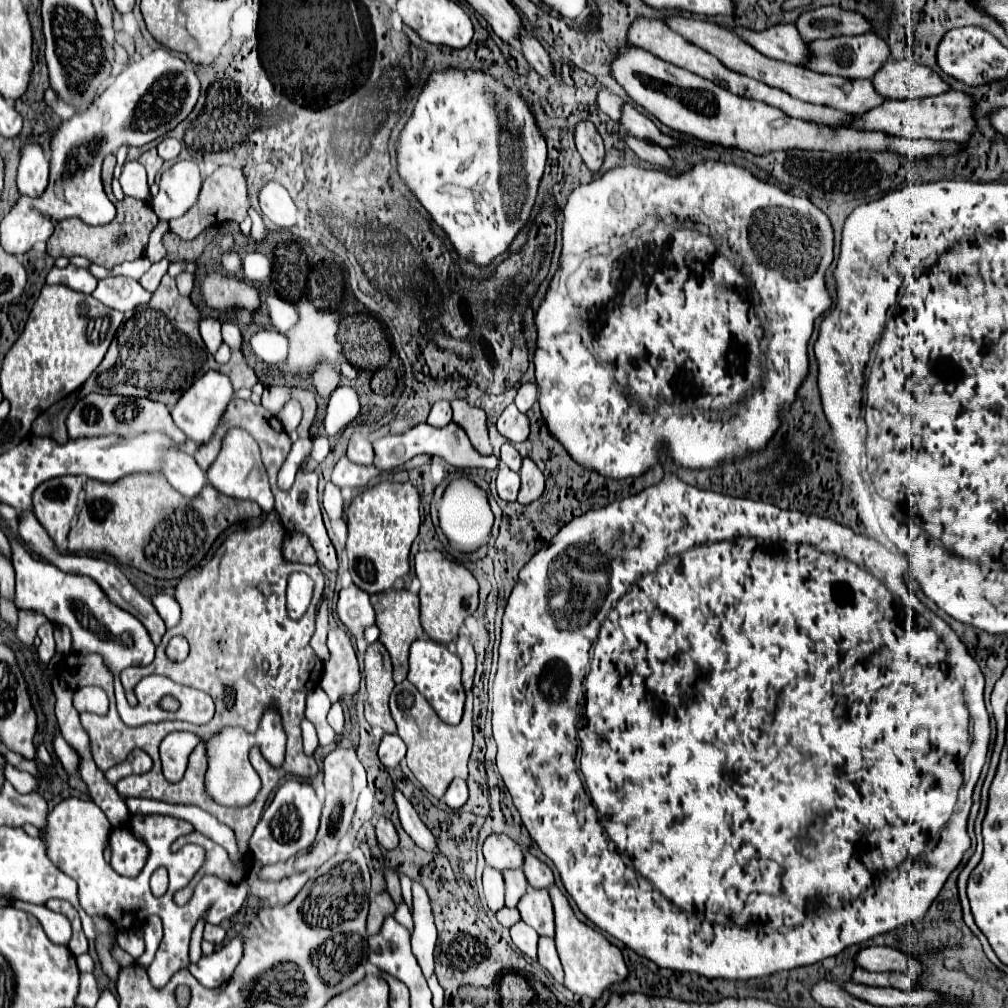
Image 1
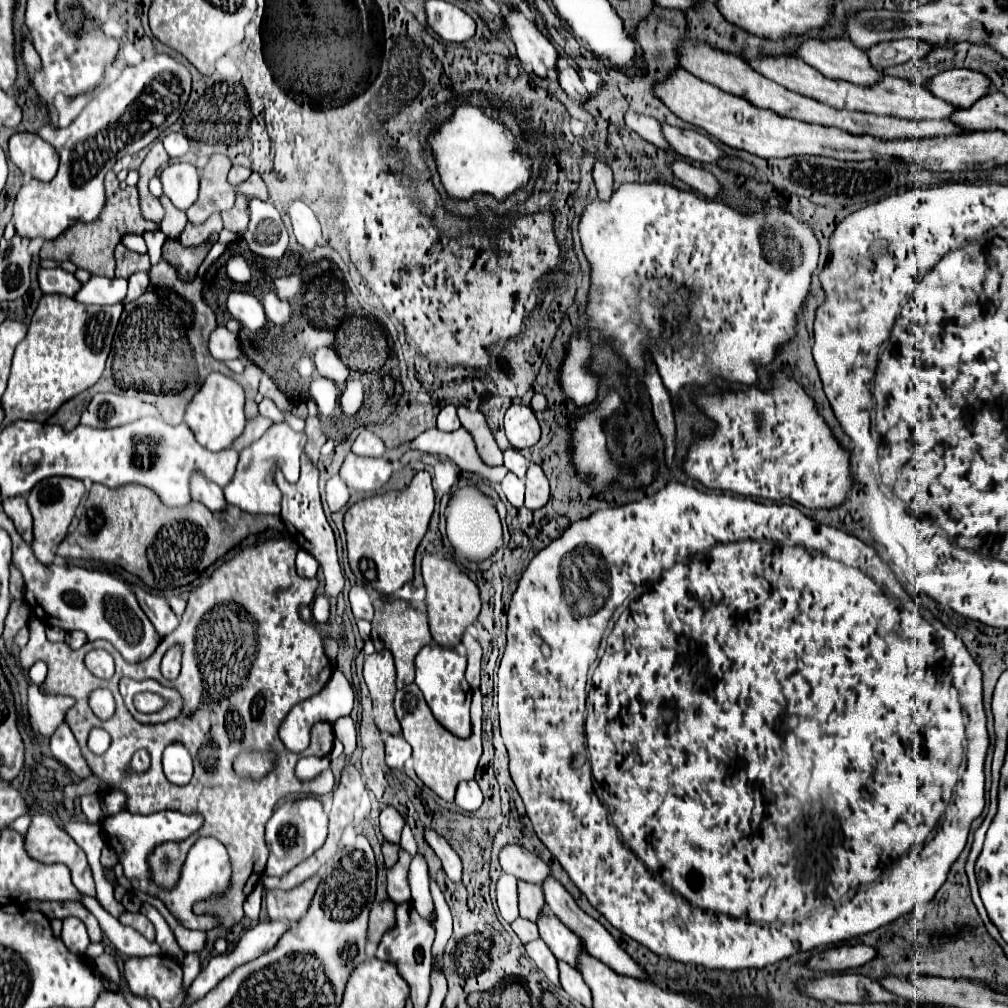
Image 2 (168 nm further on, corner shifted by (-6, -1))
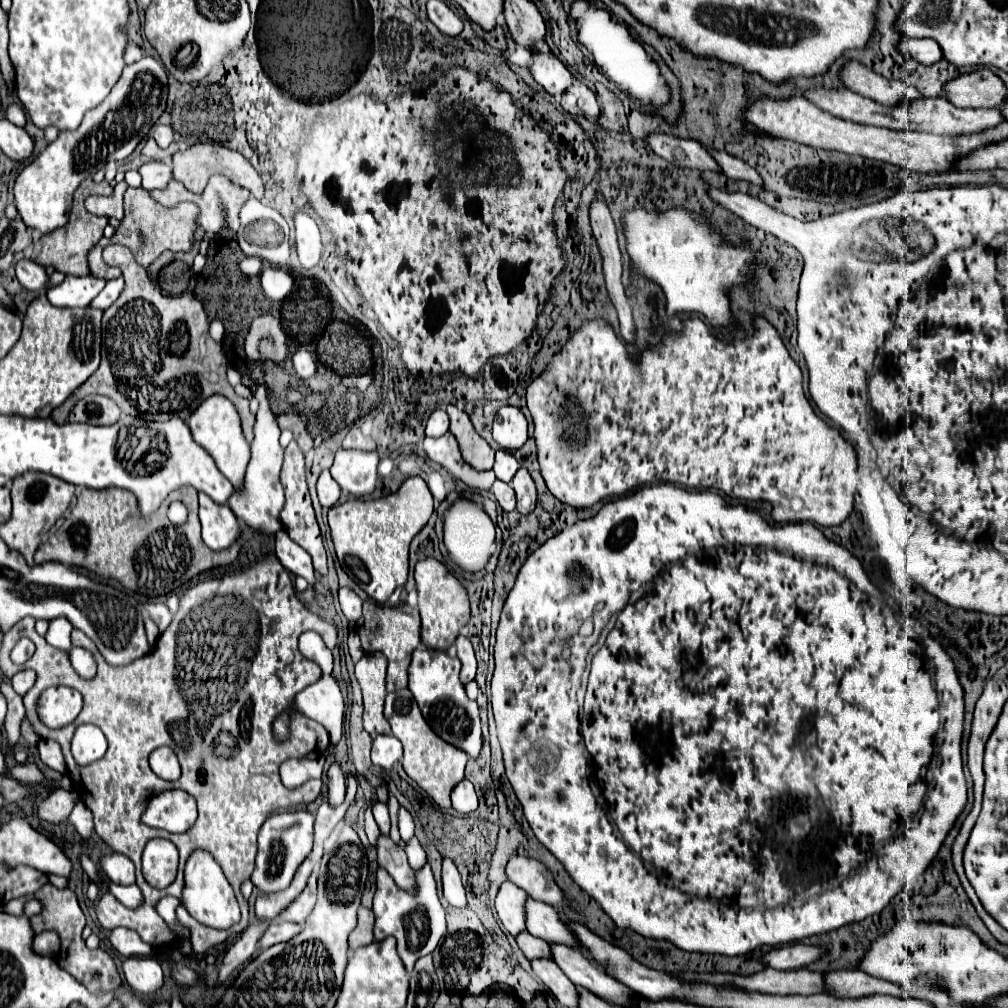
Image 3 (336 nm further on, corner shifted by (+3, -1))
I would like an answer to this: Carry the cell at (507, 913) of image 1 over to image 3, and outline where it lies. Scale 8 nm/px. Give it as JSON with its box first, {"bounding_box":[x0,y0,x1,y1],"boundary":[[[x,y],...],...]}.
{"bounding_box":[516,932,552,960],"boundary":[[[520,932],[520,936],[516,936],[516,942],[528,960],[538,960],[538,958],[552,960],[550,944],[544,944],[544,940],[534,938],[530,932]]]}

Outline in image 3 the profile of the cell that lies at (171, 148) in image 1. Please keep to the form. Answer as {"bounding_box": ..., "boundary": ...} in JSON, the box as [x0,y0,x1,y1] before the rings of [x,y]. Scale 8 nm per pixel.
{"bounding_box":[152,124,174,148],"boundary":[[[156,124],[156,126],[152,128],[152,138],[156,140],[156,144],[158,144],[160,148],[168,148],[170,142],[174,140],[172,128],[170,128],[170,126],[162,126],[162,124]]]}

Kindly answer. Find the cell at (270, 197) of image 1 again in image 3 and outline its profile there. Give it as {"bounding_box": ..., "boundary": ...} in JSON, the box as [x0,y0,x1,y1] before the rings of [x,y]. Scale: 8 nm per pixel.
{"bounding_box":[294,214,322,270],"boundary":[[[298,214],[294,218],[296,224],[296,248],[300,256],[300,264],[310,270],[318,264],[322,254],[322,242],[320,242],[320,230],[316,222],[310,216]]]}

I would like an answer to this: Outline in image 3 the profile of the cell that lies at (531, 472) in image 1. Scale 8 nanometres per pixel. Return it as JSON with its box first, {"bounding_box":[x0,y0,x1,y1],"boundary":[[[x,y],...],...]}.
{"bounding_box":[512,466,536,514],"boundary":[[[524,466],[516,472],[516,476],[512,480],[512,488],[514,488],[516,498],[518,498],[516,510],[520,514],[530,514],[536,506],[536,486],[534,486],[534,480],[530,478],[530,474]]]}

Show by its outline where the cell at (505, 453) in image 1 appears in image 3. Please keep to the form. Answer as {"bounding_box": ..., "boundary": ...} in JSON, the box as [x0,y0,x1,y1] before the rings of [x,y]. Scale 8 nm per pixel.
{"bounding_box":[492,450,520,484],"boundary":[[[498,450],[496,452],[496,462],[494,462],[494,468],[492,470],[494,470],[494,474],[496,474],[498,480],[510,484],[518,468],[520,468],[518,460],[508,450]]]}

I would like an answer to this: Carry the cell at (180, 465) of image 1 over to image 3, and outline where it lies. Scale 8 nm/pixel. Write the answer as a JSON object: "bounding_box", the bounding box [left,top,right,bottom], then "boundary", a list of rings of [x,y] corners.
{"bounding_box":[200,492,242,552],"boundary":[[[200,492],[200,522],[202,538],[214,552],[226,550],[242,536],[242,526],[228,504],[218,504]]]}

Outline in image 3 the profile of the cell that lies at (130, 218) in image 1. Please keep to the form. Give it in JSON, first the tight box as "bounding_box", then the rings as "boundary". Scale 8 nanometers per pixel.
{"bounding_box":[34,178,112,276],"boundary":[[[92,178],[84,180],[76,192],[74,192],[74,204],[72,204],[72,212],[70,212],[70,220],[66,226],[62,228],[56,228],[52,230],[50,234],[44,234],[40,240],[38,240],[38,246],[36,246],[36,254],[34,254],[34,260],[40,264],[40,266],[52,266],[54,270],[62,272],[62,274],[72,274],[72,276],[88,276],[88,262],[86,262],[86,254],[88,250],[102,238],[102,232],[108,224],[108,218],[100,218],[100,216],[94,216],[90,214],[86,208],[84,208],[84,200],[90,196],[90,194],[102,194],[102,196],[108,196],[112,194],[112,186],[102,180],[102,182],[94,182]]]}

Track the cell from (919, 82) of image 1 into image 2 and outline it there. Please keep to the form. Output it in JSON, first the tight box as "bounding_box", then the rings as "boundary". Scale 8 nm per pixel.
{"bounding_box":[925,70,989,106],"boundary":[[[945,70],[929,78],[925,88],[947,104],[971,106],[985,90],[989,90],[989,80],[971,70]]]}

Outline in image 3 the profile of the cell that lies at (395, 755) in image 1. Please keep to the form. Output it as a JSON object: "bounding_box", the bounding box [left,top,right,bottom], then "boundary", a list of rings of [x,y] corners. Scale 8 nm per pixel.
{"bounding_box":[372,734,402,770],"boundary":[[[392,734],[376,736],[372,744],[372,762],[384,770],[390,770],[394,762],[402,758],[402,744]]]}

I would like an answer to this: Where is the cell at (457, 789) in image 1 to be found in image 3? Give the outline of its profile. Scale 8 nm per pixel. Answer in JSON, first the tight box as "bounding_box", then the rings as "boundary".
{"bounding_box":[452,780,478,812],"boundary":[[[462,780],[456,784],[456,788],[452,790],[452,808],[458,812],[474,812],[478,808],[478,794],[472,786],[472,782]]]}

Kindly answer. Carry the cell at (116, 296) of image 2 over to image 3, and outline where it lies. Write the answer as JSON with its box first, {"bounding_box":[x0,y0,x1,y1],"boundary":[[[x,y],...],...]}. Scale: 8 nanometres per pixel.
{"bounding_box":[48,276,104,308],"boundary":[[[66,276],[62,284],[54,286],[48,290],[48,300],[54,306],[60,308],[78,308],[78,306],[88,306],[94,296],[104,288],[104,280],[94,278],[94,276]]]}

